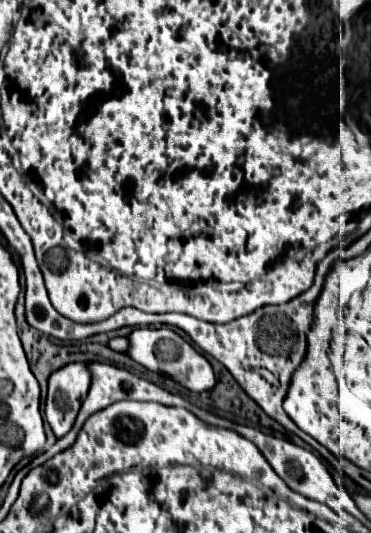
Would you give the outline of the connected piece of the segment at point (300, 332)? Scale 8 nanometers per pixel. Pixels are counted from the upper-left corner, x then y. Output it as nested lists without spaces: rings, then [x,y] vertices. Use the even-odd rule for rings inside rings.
[[[309,295],[309,297],[303,297],[303,299],[293,299],[293,301],[287,301],[287,303],[283,303],[283,305],[265,305],[265,307],[259,307],[257,311],[253,311],[253,313],[249,313],[249,315],[245,315],[245,317],[239,317],[239,319],[235,319],[235,321],[231,321],[231,323],[223,323],[223,325],[215,325],[215,323],[207,323],[207,321],[201,321],[201,319],[195,319],[195,317],[191,317],[191,315],[183,315],[183,313],[161,313],[161,315],[151,315],[151,313],[145,313],[145,311],[139,311],[139,309],[135,309],[135,307],[125,307],[125,309],[121,309],[121,311],[117,311],[109,321],[115,321],[115,325],[131,325],[131,327],[159,327],[159,325],[175,325],[175,327],[179,327],[179,329],[183,329],[203,351],[207,351],[209,355],[213,355],[217,361],[221,361],[227,369],[229,369],[229,373],[235,377],[235,381],[245,389],[245,393],[269,415],[269,417],[273,417],[277,423],[281,423],[285,429],[289,429],[291,433],[295,433],[295,435],[299,435],[303,441],[307,441],[313,449],[317,449],[319,453],[321,453],[321,457],[325,457],[329,463],[335,463],[337,467],[339,467],[339,463],[337,463],[337,457],[331,453],[331,451],[327,451],[323,445],[319,445],[313,437],[309,437],[307,433],[303,433],[291,419],[289,419],[289,415],[283,411],[283,407],[281,407],[281,403],[283,403],[283,399],[285,399],[285,391],[287,391],[287,385],[289,385],[289,377],[291,377],[291,373],[299,367],[299,363],[303,361],[303,357],[305,357],[305,351],[307,351],[307,329],[311,327],[311,317],[313,317],[313,307],[311,307],[311,303],[313,303],[313,297]],[[259,369],[267,369],[277,381],[279,381],[279,385],[277,387],[273,387],[271,383],[267,383],[261,375],[259,375]]]

